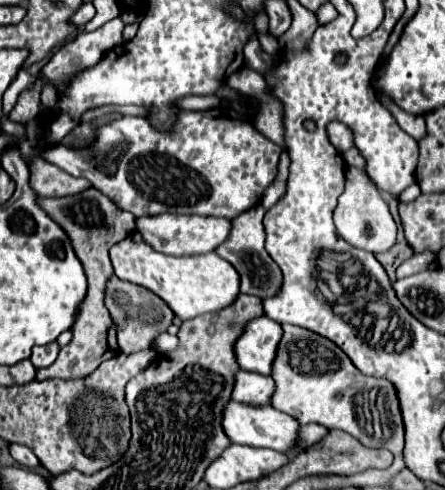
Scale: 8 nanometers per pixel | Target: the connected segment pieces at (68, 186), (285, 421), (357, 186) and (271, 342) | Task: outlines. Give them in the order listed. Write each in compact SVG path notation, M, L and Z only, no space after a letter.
M33 157L27 163L29 167L29 185L31 189L41 197L65 197L65 195L77 195L91 187L89 181L71 177L69 173L61 171L57 165Z
M229 401L223 409L221 427L223 427L225 435L231 439L231 443L241 443L241 445L251 445L251 447L267 447L267 449L275 449L281 453L289 453L289 447L295 445L299 423L291 415L285 415L283 411L273 409L271 405L255 407L255 405Z
M347 167L347 183L345 191L338 198L338 204L333 213L337 233L353 247L375 253L375 247L391 247L395 245L397 227L393 223L387 203L383 200L377 187L369 181L367 173L357 167Z
M265 315L251 319L233 345L239 367L245 371L269 375L273 353L277 351L279 339L281 339L279 323L271 321Z

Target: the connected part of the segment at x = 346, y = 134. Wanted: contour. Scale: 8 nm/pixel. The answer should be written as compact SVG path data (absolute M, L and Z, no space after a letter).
M337 121L329 123L327 125L327 135L329 135L329 141L333 143L333 147L339 149L339 153L343 153L343 151L347 151L347 149L353 147L351 131L343 123L337 123Z

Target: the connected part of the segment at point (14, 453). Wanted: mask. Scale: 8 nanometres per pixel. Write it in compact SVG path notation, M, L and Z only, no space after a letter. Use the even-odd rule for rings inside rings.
M9 445L9 453L11 453L11 457L13 457L19 465L23 465L23 467L27 467L27 469L39 467L37 457L35 457L33 451L29 451L29 447L25 447L25 445Z

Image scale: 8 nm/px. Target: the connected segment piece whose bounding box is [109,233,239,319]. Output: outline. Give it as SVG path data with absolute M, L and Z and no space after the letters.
M133 233L121 243L111 247L109 259L119 279L147 287L149 291L159 295L179 319L193 319L203 313L219 311L221 307L227 307L229 303L233 303L233 299L239 295L237 271L229 265L229 261L221 259L217 253L171 257L159 251L153 251L153 247L149 247L141 239L141 235Z

